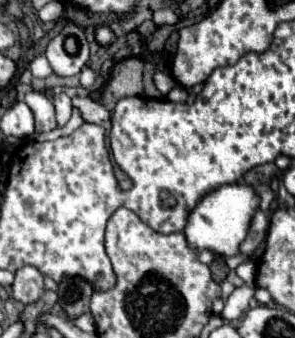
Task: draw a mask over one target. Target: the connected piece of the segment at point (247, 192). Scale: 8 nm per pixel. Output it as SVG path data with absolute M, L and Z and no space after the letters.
M230 183L220 185L218 189L212 189L208 195L204 195L198 205L188 213L184 235L196 253L210 251L218 257L234 257L240 253L240 243L246 239L252 217L256 213L256 207L260 207L260 195L256 189L248 183Z

